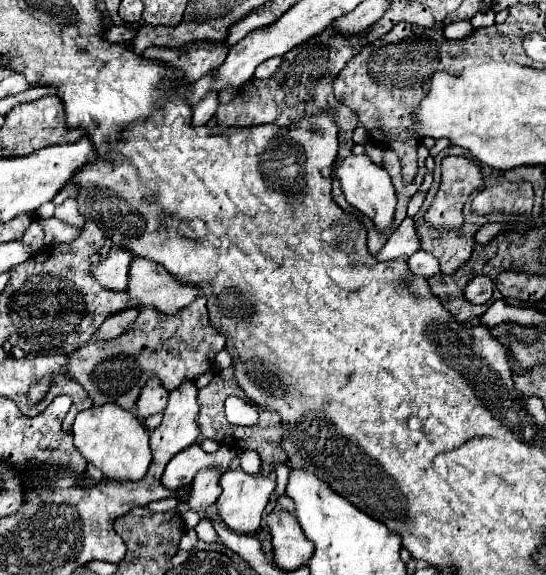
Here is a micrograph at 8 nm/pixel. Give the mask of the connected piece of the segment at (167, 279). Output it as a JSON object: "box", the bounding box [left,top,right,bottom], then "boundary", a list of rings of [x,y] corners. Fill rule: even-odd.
{"box":[128,257,202,313],"boundary":[[[134,257],[130,265],[128,295],[136,301],[136,307],[152,305],[162,313],[176,313],[178,307],[192,303],[202,287],[180,283],[168,269],[146,257]],[[188,287],[188,293],[184,291]]]}

